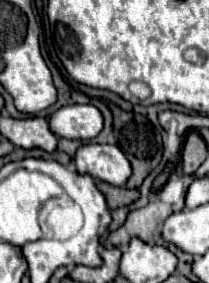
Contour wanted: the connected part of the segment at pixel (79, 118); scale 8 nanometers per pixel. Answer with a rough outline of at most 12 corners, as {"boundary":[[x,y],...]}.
{"boundary":[[65,105],[51,115],[57,137],[87,141],[101,133],[93,105]]}

